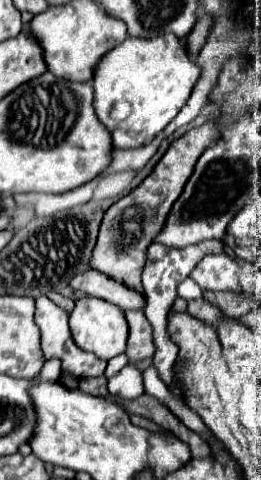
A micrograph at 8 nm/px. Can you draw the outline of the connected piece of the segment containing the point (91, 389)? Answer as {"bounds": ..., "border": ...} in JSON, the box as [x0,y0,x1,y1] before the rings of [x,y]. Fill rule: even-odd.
{"bounds":[79,377,107,397],"border":[[[95,377],[95,379],[81,379],[79,381],[79,389],[83,393],[91,393],[91,395],[99,395],[99,397],[107,397],[107,379],[105,377]]]}

